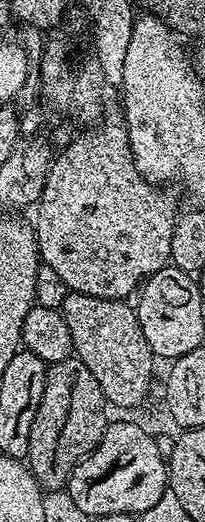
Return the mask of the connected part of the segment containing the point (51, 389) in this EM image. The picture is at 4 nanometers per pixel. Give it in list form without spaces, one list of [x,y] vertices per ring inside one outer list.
[[[70,357],[52,364],[47,373],[35,421],[31,421],[31,441],[27,466],[46,492],[57,491],[68,484],[75,465],[99,445],[103,433],[109,428],[111,416],[105,412],[107,400],[99,381],[83,361]]]

